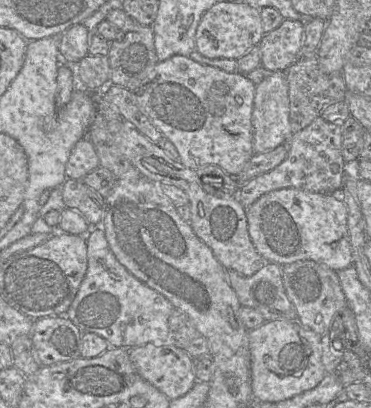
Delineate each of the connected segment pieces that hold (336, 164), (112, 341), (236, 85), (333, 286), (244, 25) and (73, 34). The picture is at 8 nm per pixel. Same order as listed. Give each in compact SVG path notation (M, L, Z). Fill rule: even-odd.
M317 117L303 130L292 134L286 159L273 170L241 184L238 199L248 207L262 195L278 189L296 188L314 193L339 194L344 185L346 163L342 155L342 124Z
M91 227L85 235L88 266L84 279L65 316L81 331L103 337L111 348L132 349L147 343L162 346L170 342L169 317L174 311L173 304L159 292L153 290L132 275L116 258L109 247L101 227Z
M174 55L157 62L141 84L130 91L141 112L173 143L182 164L193 170L217 165L238 176L254 155L251 117L256 86L246 74L228 73Z
M301 260L281 266L287 297L294 305L298 322L319 336L329 332L333 318L347 307L338 273L311 260Z
M219 2L207 10L198 24L196 50L210 59L238 59L259 44L264 35L260 9L247 3Z
M83 23L76 24L67 29L59 37L59 51L63 64L77 65L88 55L91 32Z

